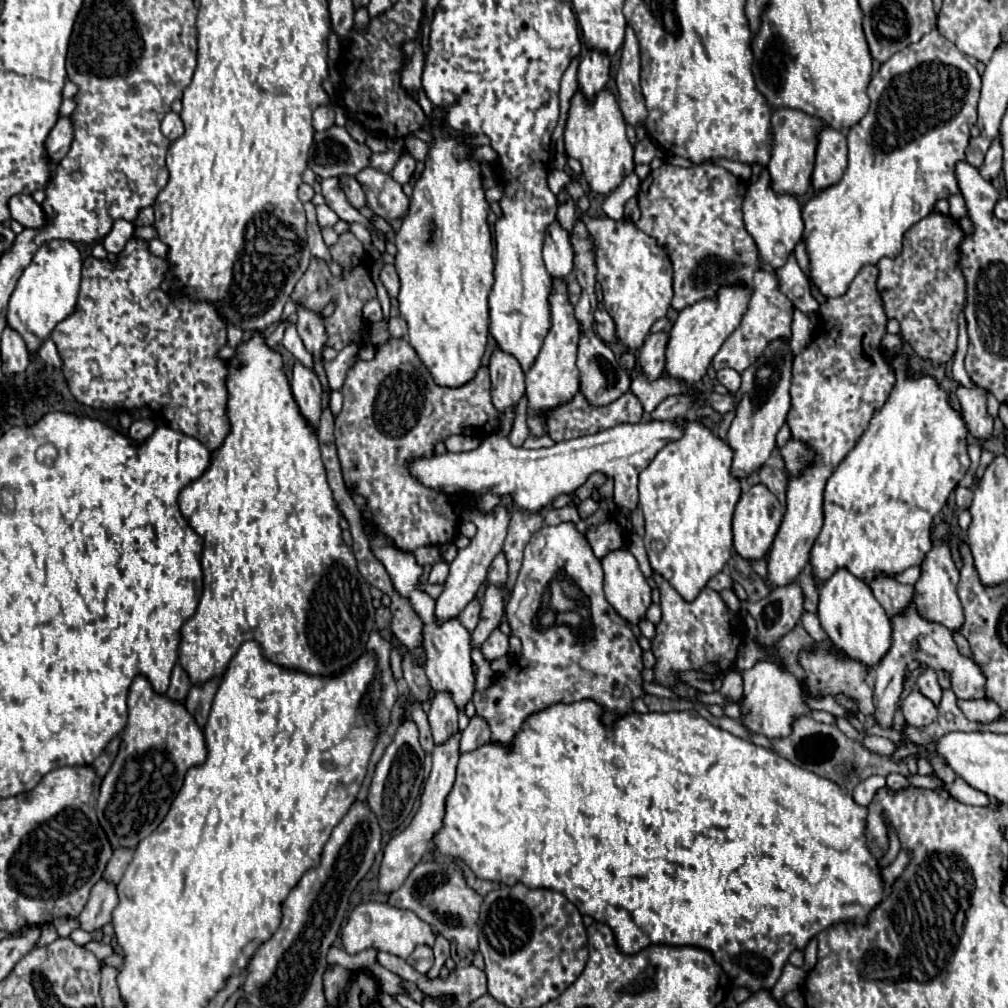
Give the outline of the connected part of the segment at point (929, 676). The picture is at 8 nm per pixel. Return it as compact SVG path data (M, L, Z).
M927 668L927 670L919 676L919 680L917 680L917 688L919 688L919 692L921 692L925 698L929 698L935 706L941 702L941 686L939 686L939 682L937 682L937 672L935 672L935 670Z

